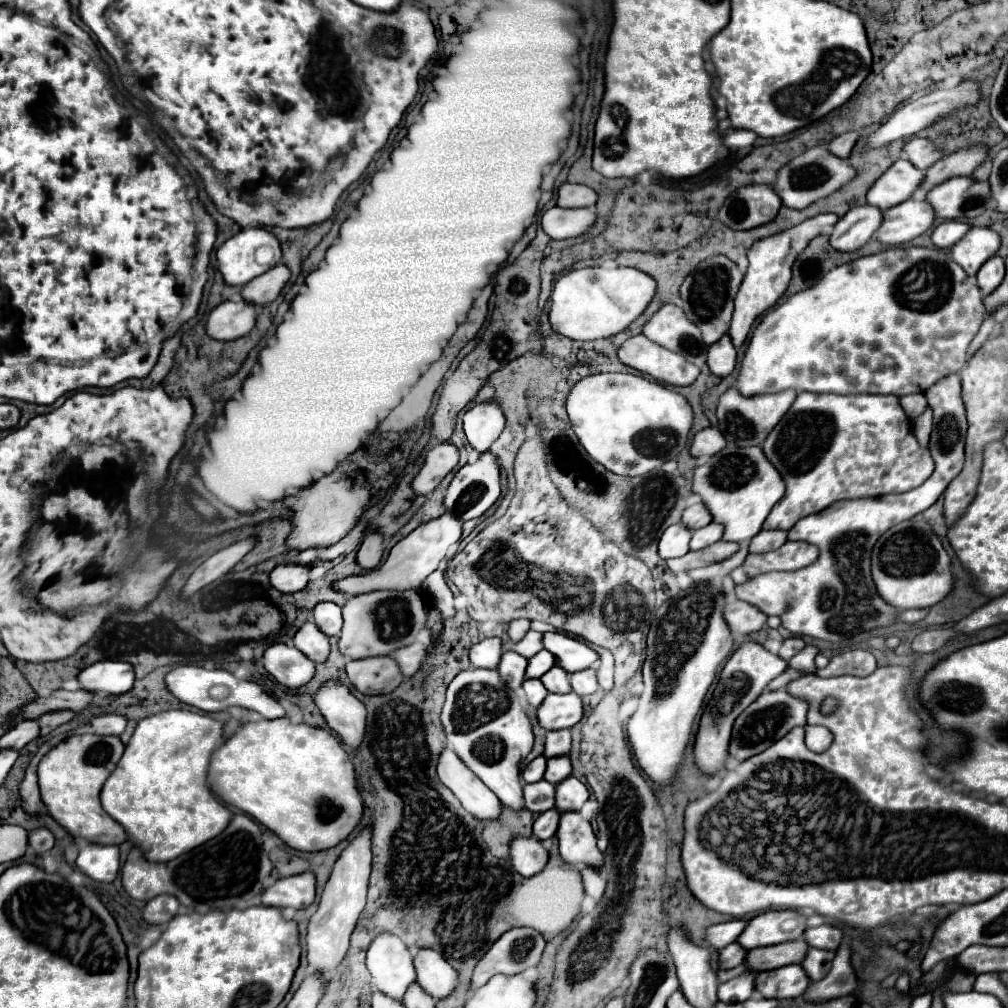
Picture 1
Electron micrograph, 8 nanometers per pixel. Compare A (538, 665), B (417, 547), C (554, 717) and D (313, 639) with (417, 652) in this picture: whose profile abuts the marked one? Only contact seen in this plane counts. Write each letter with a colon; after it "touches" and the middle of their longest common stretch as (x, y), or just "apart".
A: apart
B: apart
C: apart
D: apart

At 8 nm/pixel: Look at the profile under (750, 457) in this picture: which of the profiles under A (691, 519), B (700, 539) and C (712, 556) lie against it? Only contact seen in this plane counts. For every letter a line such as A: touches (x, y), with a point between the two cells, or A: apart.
A: touches (707, 509)
B: touches (721, 526)
C: touches (731, 541)

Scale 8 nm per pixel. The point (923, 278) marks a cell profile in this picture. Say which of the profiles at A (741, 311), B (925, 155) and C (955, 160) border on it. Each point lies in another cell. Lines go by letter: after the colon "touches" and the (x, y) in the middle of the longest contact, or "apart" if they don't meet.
A: touches (761, 316)
B: apart
C: apart

